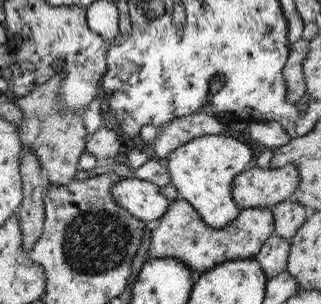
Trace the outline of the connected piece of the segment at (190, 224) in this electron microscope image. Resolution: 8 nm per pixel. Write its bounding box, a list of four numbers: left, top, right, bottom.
[148,198,274,277]

